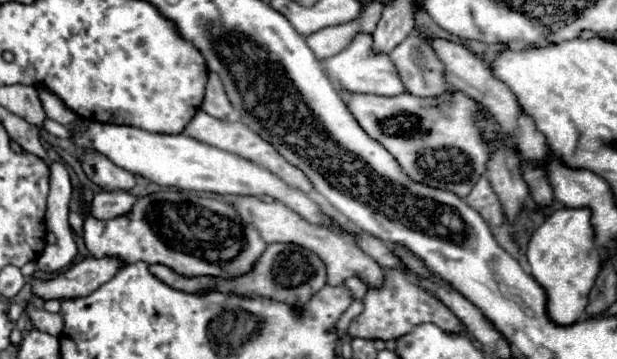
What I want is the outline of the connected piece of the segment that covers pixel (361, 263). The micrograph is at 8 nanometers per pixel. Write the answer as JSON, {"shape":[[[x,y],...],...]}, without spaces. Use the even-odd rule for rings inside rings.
{"shape":[[[234,197],[232,203],[234,209],[238,209],[238,215],[246,217],[246,221],[250,221],[250,225],[254,225],[262,233],[262,239],[266,243],[294,243],[318,253],[318,257],[326,261],[328,285],[342,285],[348,277],[360,277],[368,285],[382,283],[384,269],[378,269],[378,265],[374,265],[374,261],[370,261],[370,257],[366,257],[366,253],[362,253],[358,245],[350,245],[346,237],[338,237],[338,233],[330,233],[330,229],[322,229],[320,225],[310,225],[308,221],[302,221],[302,217],[298,217],[292,209],[286,209],[286,205],[278,201],[264,203],[258,197]]]}

